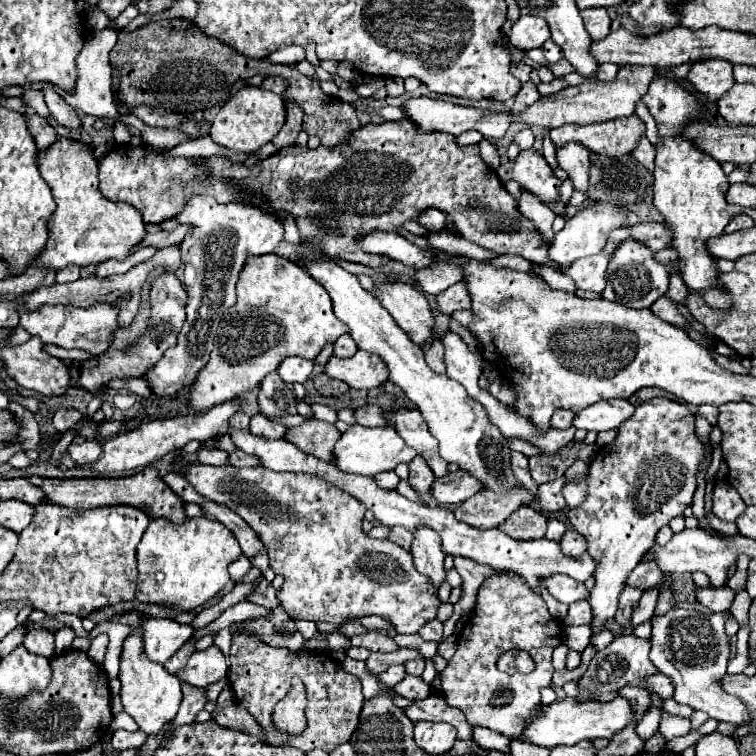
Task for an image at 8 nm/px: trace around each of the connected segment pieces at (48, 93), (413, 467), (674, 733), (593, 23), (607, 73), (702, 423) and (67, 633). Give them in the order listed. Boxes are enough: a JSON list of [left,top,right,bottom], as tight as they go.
[[42,88,80,130],[408,456,434,502],[660,710,692,740],[580,8,610,40],[594,64,618,82],[696,416,712,446],[54,627,76,656]]

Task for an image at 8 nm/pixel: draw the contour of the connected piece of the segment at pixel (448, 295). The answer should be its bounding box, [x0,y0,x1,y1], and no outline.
[436,282,470,316]

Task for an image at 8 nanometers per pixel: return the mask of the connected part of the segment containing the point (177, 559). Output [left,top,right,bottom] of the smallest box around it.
[136,518,238,612]

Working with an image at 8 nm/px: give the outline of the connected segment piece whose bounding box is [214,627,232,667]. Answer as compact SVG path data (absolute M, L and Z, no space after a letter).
M229 627L220 630L214 636L214 645L218 646L218 648L220 648L220 650L225 655L228 667L230 667L229 652L231 646L231 639L232 639L232 633L230 632Z

